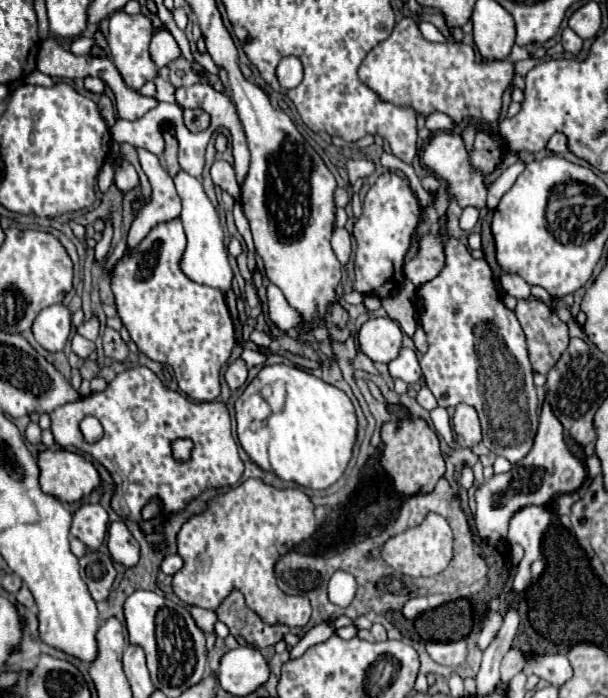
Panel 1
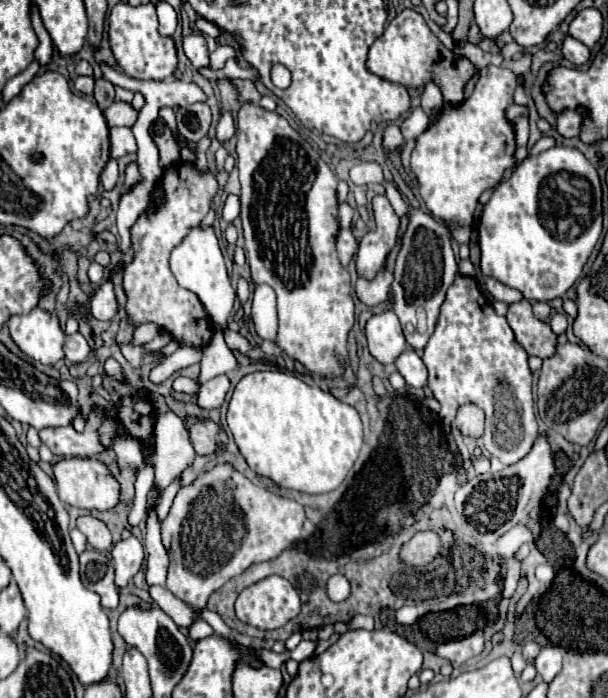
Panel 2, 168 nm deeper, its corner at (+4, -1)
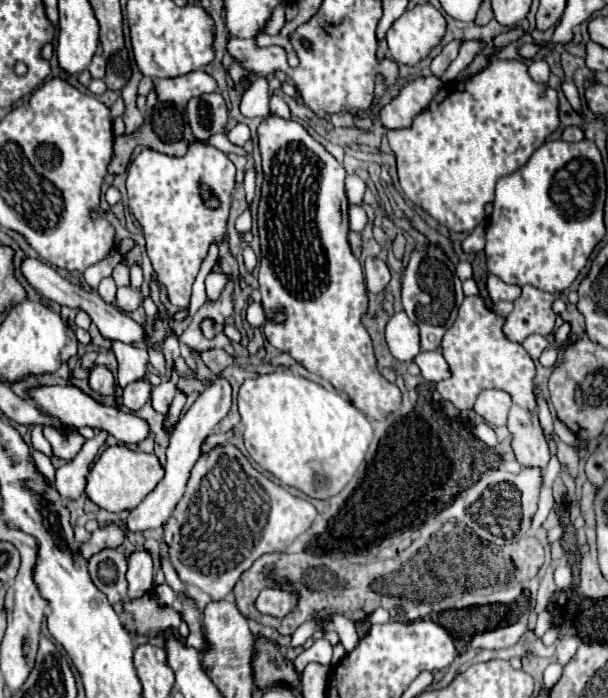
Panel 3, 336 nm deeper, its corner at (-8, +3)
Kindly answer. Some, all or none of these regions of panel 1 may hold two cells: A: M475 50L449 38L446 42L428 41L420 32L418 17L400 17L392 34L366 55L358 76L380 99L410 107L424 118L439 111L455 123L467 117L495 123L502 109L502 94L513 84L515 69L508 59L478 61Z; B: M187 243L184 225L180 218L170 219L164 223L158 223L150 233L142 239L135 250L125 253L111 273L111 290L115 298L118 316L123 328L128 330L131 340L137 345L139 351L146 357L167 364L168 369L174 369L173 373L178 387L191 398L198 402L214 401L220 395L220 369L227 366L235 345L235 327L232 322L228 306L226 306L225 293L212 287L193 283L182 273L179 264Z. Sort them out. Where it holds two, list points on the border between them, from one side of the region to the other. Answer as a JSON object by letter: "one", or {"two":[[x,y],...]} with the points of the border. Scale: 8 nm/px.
{"A":"one","B":"one"}

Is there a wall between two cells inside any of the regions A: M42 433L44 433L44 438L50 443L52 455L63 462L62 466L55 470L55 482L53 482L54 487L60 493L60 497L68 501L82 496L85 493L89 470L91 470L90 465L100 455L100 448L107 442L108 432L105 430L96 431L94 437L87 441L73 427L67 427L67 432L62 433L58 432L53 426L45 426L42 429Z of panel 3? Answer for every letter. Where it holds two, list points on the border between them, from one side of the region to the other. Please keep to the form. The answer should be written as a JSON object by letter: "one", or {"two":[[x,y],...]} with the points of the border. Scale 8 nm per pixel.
{"A":{"two":[[85,441],[72,459],[63,462]]}}

